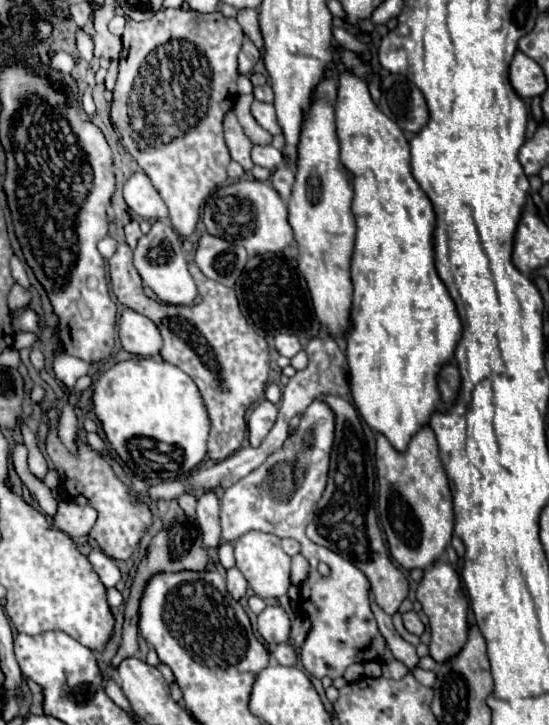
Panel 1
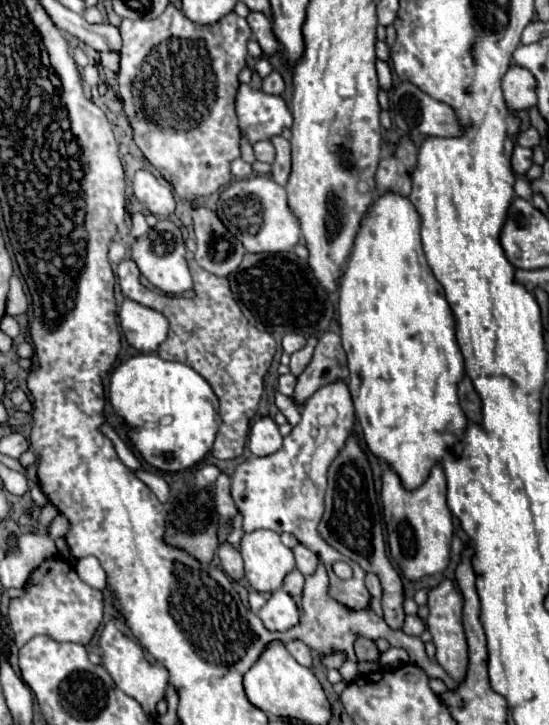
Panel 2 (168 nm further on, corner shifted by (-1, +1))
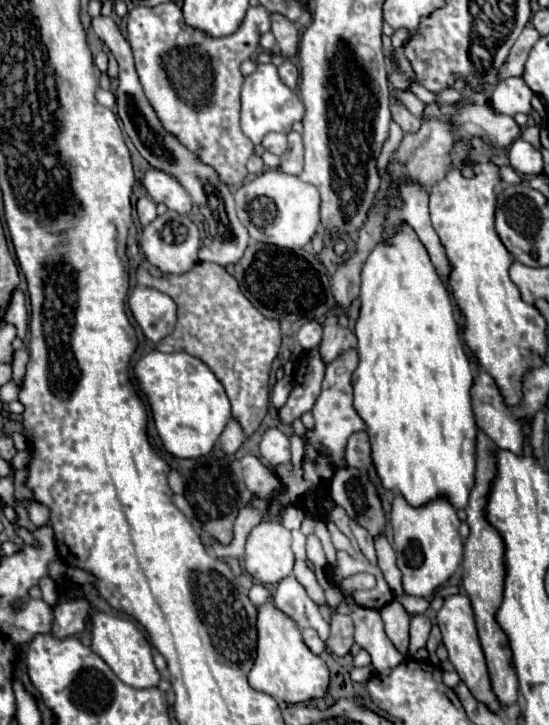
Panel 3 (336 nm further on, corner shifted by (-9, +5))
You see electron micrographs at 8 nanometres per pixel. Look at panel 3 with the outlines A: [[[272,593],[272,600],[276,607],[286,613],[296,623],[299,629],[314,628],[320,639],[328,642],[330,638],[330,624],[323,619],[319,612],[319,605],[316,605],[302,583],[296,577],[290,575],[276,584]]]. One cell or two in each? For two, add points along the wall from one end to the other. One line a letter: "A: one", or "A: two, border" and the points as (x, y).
A: one

